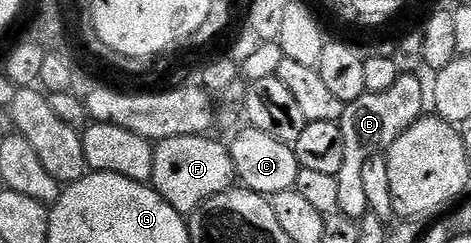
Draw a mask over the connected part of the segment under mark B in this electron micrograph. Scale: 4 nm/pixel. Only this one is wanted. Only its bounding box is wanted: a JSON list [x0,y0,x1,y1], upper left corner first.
[338,76,426,222]

